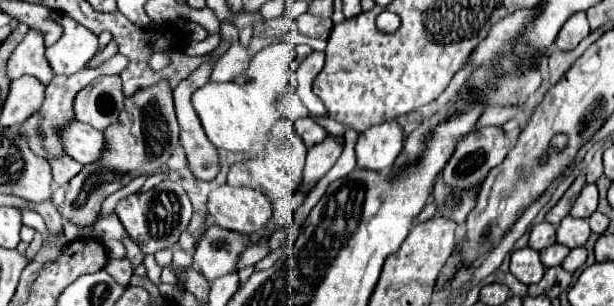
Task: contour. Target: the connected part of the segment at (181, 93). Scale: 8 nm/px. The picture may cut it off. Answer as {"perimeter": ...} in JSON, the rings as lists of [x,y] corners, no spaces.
{"perimeter":[[[223,23],[223,25],[221,25],[221,33],[223,33],[223,41],[221,41],[221,45],[213,51],[213,59],[211,59],[209,63],[203,63],[203,67],[195,69],[185,81],[179,83],[179,85],[175,87],[175,91],[173,91],[175,113],[177,113],[177,121],[179,121],[179,129],[181,129],[181,131],[179,131],[179,143],[181,143],[181,147],[185,149],[187,165],[189,165],[191,175],[193,175],[195,179],[201,179],[201,181],[213,181],[213,179],[217,177],[217,173],[219,173],[219,155],[217,155],[215,145],[207,139],[207,135],[205,135],[205,131],[203,131],[203,127],[201,127],[201,121],[199,121],[199,117],[197,117],[193,105],[191,105],[191,95],[193,95],[193,91],[197,91],[199,87],[203,87],[203,85],[207,83],[213,65],[215,65],[217,59],[229,49],[231,39],[237,39],[237,37],[239,37],[239,29],[233,27],[231,23]]]}

